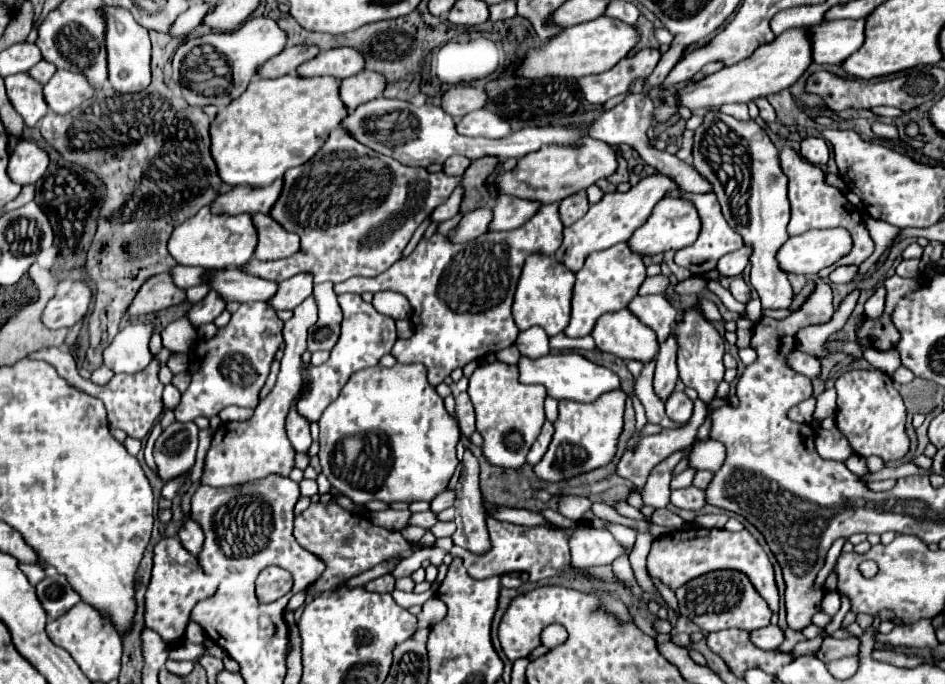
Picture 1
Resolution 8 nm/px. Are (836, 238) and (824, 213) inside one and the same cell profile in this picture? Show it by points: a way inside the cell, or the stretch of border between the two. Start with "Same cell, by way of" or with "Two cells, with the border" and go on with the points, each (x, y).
Two cells, with the border (790, 235), (808, 232), (812, 229), (842, 228), (848, 230), (852, 240), (851, 251), (828, 268), (822, 269), (815, 276)

